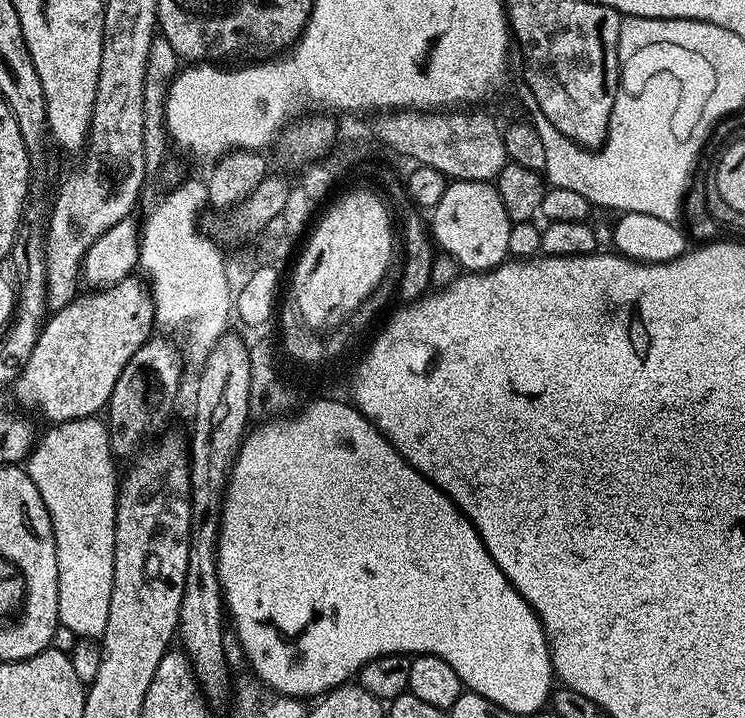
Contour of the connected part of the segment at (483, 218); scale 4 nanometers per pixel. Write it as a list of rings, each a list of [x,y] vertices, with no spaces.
[[[452,180],[446,194],[442,194],[442,202],[431,209],[430,236],[464,267],[461,269],[477,274],[497,268],[509,259],[513,223],[506,214],[506,206],[502,206],[495,183],[486,180]]]

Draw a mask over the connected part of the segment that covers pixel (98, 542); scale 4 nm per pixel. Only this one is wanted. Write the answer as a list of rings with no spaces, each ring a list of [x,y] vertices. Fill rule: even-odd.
[[[96,416],[78,418],[70,422],[53,424],[47,429],[49,432],[44,437],[39,437],[38,443],[33,447],[27,461],[26,471],[28,476],[38,486],[38,494],[42,494],[42,502],[50,514],[50,522],[54,530],[54,542],[58,554],[58,614],[60,623],[65,624],[78,638],[100,638],[106,630],[106,622],[110,622],[110,598],[114,596],[114,550],[116,549],[116,498],[118,495],[118,476],[116,480],[117,457],[112,450],[110,428],[103,419]]]

